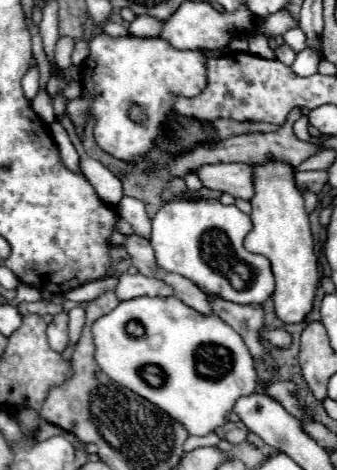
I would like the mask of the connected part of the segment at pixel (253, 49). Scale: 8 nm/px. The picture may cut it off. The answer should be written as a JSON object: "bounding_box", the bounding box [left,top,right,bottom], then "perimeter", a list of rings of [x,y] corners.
{"bounding_box":[247,32,275,58],"perimeter":[[[261,32],[249,34],[247,42],[249,42],[249,52],[251,52],[251,54],[261,56],[261,58],[275,58],[275,52],[273,52],[273,50],[269,48],[269,44],[267,44],[267,36],[263,36]]]}

